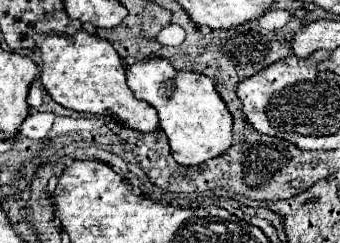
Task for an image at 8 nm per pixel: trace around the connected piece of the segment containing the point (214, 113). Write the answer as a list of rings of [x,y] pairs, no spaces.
[[[147,58],[127,68],[127,84],[137,100],[145,100],[159,114],[171,154],[177,164],[197,166],[231,146],[233,118],[213,82],[197,72],[177,72],[165,58]]]

